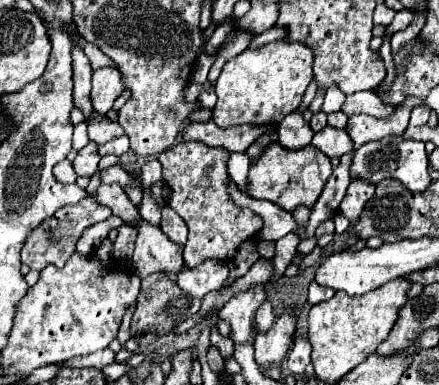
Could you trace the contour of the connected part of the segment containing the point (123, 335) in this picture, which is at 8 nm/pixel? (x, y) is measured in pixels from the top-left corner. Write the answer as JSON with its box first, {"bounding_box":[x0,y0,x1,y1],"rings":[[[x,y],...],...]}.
{"bounding_box":[117,306,135,348],"rings":[[[130,306],[127,309],[127,312],[125,313],[125,316],[123,317],[123,320],[121,322],[121,326],[117,335],[117,339],[120,342],[122,348],[124,348],[125,343],[130,339],[130,324],[131,324],[131,318],[135,312],[135,307]]]}

